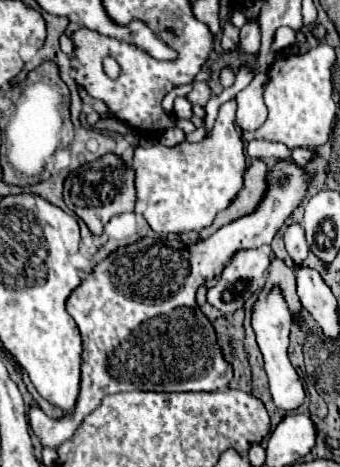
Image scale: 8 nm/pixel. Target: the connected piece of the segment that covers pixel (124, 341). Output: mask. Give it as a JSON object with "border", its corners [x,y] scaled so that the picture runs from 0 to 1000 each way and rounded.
{"border":[[[835,343],[835,347],[818,347],[812,355],[800,355],[800,360],[794,360],[788,385],[794,385],[794,403],[788,403],[788,415],[776,420],[771,437],[759,441],[759,454],[741,454],[735,463],[718,463],[712,471],[694,471],[694,475],[682,475],[682,480],[653,484],[653,488],[647,488],[641,497],[629,497],[618,510],[594,514],[594,527],[553,527],[541,540],[524,540],[524,544],[512,540],[512,544],[506,544],[506,540],[500,540],[506,531],[494,527],[494,514],[488,514],[488,510],[418,510],[418,514],[406,514],[406,518],[394,518],[394,522],[359,527],[359,531],[347,531],[341,540],[318,544],[300,561],[288,561],[288,565],[276,570],[276,578],[265,582],[265,591],[259,591],[253,600],[241,600],[229,617],[212,621],[212,630],[206,630],[200,642],[194,642],[194,664],[200,664],[200,672],[218,681],[218,690],[229,694],[235,715],[241,715],[241,741],[247,741],[247,754],[241,754],[241,805],[235,805],[241,818],[235,818],[235,839],[229,839],[229,852],[224,852],[224,869],[218,869],[206,882],[194,882],[182,895],[171,895],[171,899],[141,895],[112,869],[88,869],[88,882],[82,882],[88,916],[94,916],[94,925],[112,934],[112,942],[124,946],[124,955],[171,959],[182,946],[206,942],[206,938],[218,934],[218,925],[229,921],[229,912],[241,908],[241,899],[247,899],[265,882],[276,882],[276,878],[294,869],[300,852],[318,848],[318,844],[388,839],[388,835],[447,835],[447,839],[565,839],[565,835],[594,835],[594,839],[624,839],[624,835],[653,835],[653,831],[671,827],[671,818],[676,818],[682,805],[688,805],[682,784],[665,775],[665,767],[659,767],[659,758],[653,758],[653,749],[647,749],[647,741],[641,741],[635,707],[629,707],[629,698],[618,694],[618,685],[600,677],[600,668],[588,664],[588,655],[576,651],[576,638],[571,638],[571,634],[576,634],[576,621],[582,621],[594,608],[606,608],[606,600],[624,600],[624,595],[635,595],[635,591],[653,582],[653,574],[676,561],[676,548],[682,548],[700,531],[759,531],[759,527],[771,527],[771,522],[794,522],[800,510],[806,510],[806,501],[818,497],[818,488],[835,480],[835,471],[865,454],[865,445],[871,445],[871,441],[882,437],[882,428],[900,420],[906,373],[900,373],[876,351],[865,351],[865,347],[853,347],[853,343]]]}

